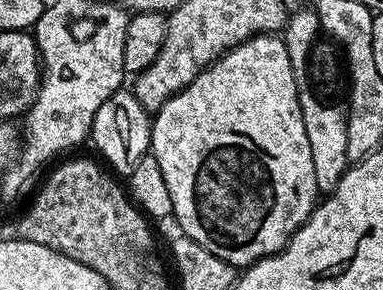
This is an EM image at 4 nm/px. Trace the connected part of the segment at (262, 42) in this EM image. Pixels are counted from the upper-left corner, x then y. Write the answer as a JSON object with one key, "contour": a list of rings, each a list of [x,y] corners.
{"contour":[[[258,34],[240,43],[204,72],[200,72],[200,76],[196,76],[196,80],[192,80],[188,88],[167,100],[153,115],[150,124],[150,153],[156,164],[160,164],[160,172],[164,172],[164,181],[168,184],[168,193],[172,196],[174,205],[172,218],[173,221],[178,221],[178,226],[182,229],[179,231],[196,244],[208,248],[208,252],[220,256],[220,260],[231,262],[236,268],[245,268],[270,254],[279,254],[290,237],[310,219],[320,198],[316,172],[312,168],[312,147],[308,144],[308,132],[304,132],[304,116],[298,99],[298,82],[292,72],[292,60],[288,56],[285,41],[274,34]]]}

